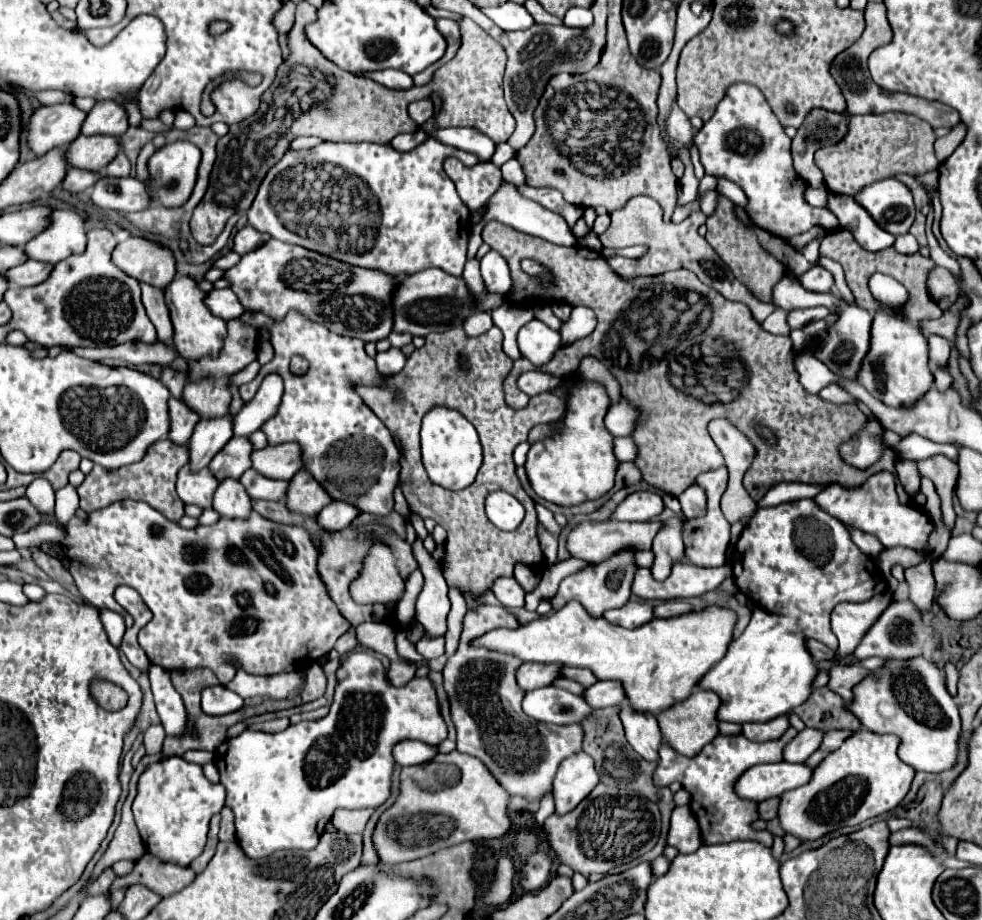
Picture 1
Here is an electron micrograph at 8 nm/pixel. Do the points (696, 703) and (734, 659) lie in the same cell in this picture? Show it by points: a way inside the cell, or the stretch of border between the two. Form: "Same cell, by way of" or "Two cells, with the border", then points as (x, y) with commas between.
Two cells, with the border (698, 687), (704, 688), (705, 690), (712, 690), (713, 692), (719, 694), (721, 699), (721, 705), (719, 711), (716, 711), (716, 715), (720, 721)

